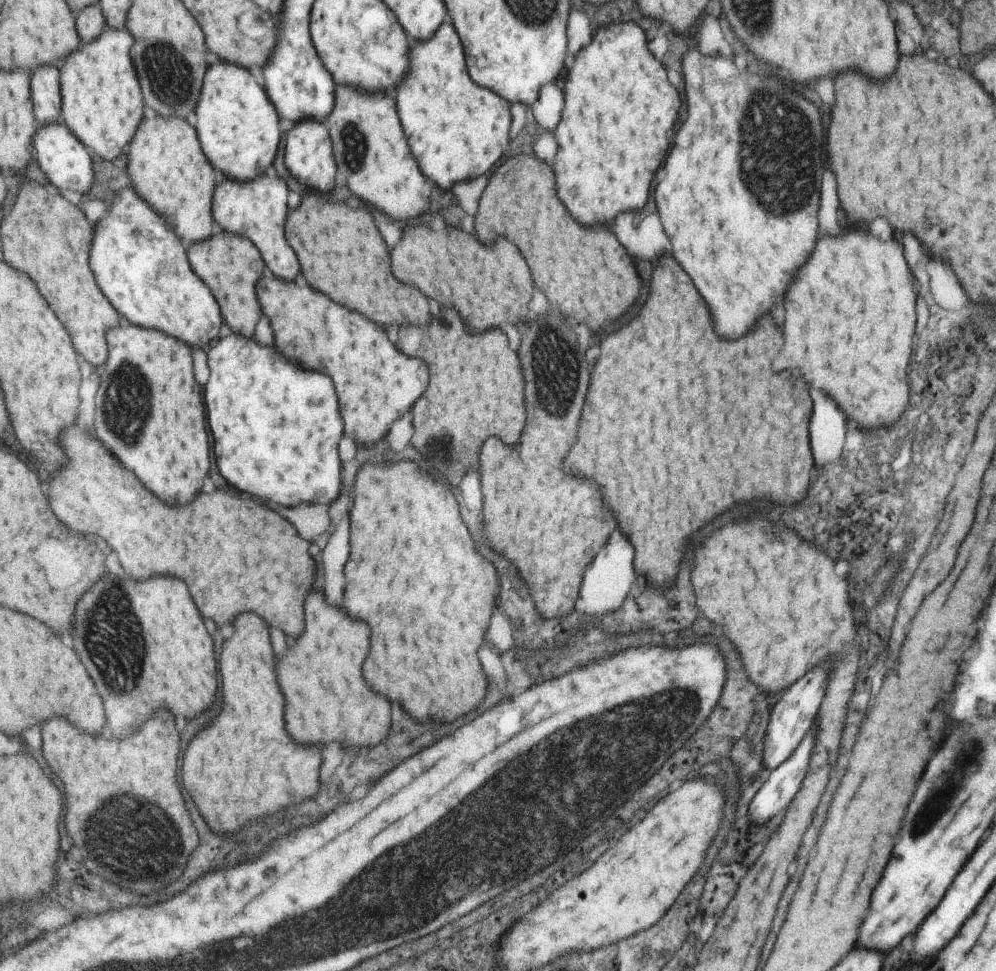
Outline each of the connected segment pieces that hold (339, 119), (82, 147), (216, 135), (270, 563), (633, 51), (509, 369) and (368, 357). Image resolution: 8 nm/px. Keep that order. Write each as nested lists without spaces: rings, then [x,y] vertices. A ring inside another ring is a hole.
[[[339,85],[335,112],[328,118],[335,141],[340,172],[348,178],[348,190],[388,214],[394,220],[412,220],[430,208],[430,184],[424,178],[416,158],[412,156],[402,124],[398,120],[396,102],[390,96],[366,96],[366,93]]]
[[[66,122],[55,125],[40,126],[35,138],[36,160],[48,180],[55,184],[60,191],[77,199],[90,196],[96,184],[96,170],[94,170],[94,157],[86,145],[74,134]]]
[[[222,61],[208,74],[208,90],[204,90],[204,102],[200,102],[196,128],[200,130],[208,158],[221,177],[252,183],[273,168],[284,134],[280,128],[279,107],[274,106],[270,97],[254,73],[241,66]]]
[[[74,424],[74,428],[66,430],[63,434],[63,446],[67,450],[71,462],[68,467],[60,469],[56,472],[58,476],[52,476],[54,482],[52,482],[52,506],[56,506],[56,514],[60,514],[60,518],[64,518],[64,522],[68,522],[68,526],[72,526],[74,530],[78,532],[84,532],[84,534],[98,535],[102,537],[112,548],[120,554],[122,558],[122,564],[124,568],[130,572],[130,576],[134,580],[148,580],[152,576],[176,576],[180,580],[186,580],[188,586],[192,586],[192,594],[196,598],[196,604],[200,606],[202,614],[206,618],[212,618],[214,622],[218,622],[220,626],[228,626],[228,624],[236,624],[236,620],[244,614],[244,612],[256,612],[260,616],[264,616],[268,620],[268,624],[272,626],[278,626],[282,628],[288,636],[292,638],[302,638],[304,632],[306,632],[306,598],[316,582],[316,562],[310,554],[310,548],[312,548],[312,542],[304,540],[298,532],[298,528],[286,520],[282,514],[278,512],[272,512],[268,510],[266,506],[262,506],[260,502],[256,502],[256,498],[252,498],[248,494],[248,500],[246,496],[234,496],[234,494],[228,494],[228,492],[216,492],[216,494],[202,494],[192,506],[184,506],[184,508],[172,508],[172,506],[166,506],[164,502],[160,502],[154,492],[150,492],[142,480],[132,472],[128,470],[114,454],[112,450],[108,450],[100,440],[95,440],[88,434],[85,434],[80,430],[80,426]]]
[[[620,24],[600,28],[590,46],[578,56],[564,86],[564,112],[556,128],[558,154],[554,160],[556,178],[560,178],[560,198],[572,210],[572,218],[584,226],[608,226],[618,214],[642,210],[648,202],[654,172],[666,158],[670,148],[668,132],[674,128],[682,100],[668,82],[666,70],[650,54],[648,42],[640,26]]]
[[[442,310],[426,330],[400,328],[398,346],[404,354],[422,358],[432,366],[432,390],[428,390],[428,394],[420,398],[420,406],[412,410],[412,446],[420,454],[428,456],[436,446],[442,446],[440,454],[454,454],[452,458],[462,458],[468,470],[474,470],[486,438],[498,436],[508,446],[518,442],[526,424],[524,376],[518,356],[510,350],[508,338],[500,330],[470,336],[462,330],[462,320],[454,310]]]
[[[271,270],[266,271],[260,284],[260,298],[263,310],[270,316],[276,336],[278,336],[278,348],[282,354],[292,360],[300,362],[304,368],[328,374],[336,380],[336,386],[340,390],[340,402],[344,406],[344,418],[348,422],[348,438],[352,438],[358,444],[376,444],[386,436],[386,432],[392,428],[392,424],[402,418],[412,404],[426,392],[428,388],[428,368],[422,360],[408,358],[396,350],[396,346],[388,340],[386,332],[376,326],[374,322],[366,320],[364,316],[350,312],[346,306],[340,306],[332,302],[328,296],[316,292],[314,288],[288,284],[280,278],[276,278]]]

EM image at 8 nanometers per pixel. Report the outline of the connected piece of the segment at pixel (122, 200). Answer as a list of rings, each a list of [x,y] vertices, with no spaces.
[[[128,187],[120,195],[114,194],[109,202],[111,213],[96,224],[97,233],[92,252],[92,266],[96,266],[96,276],[108,298],[132,324],[172,334],[188,342],[196,350],[208,344],[212,346],[212,340],[220,338],[222,326],[227,320],[224,320],[223,307],[212,287],[192,266],[191,258],[178,234],[168,226],[167,221],[164,222],[164,217],[158,216],[158,212],[146,200],[140,198],[134,188]]]

